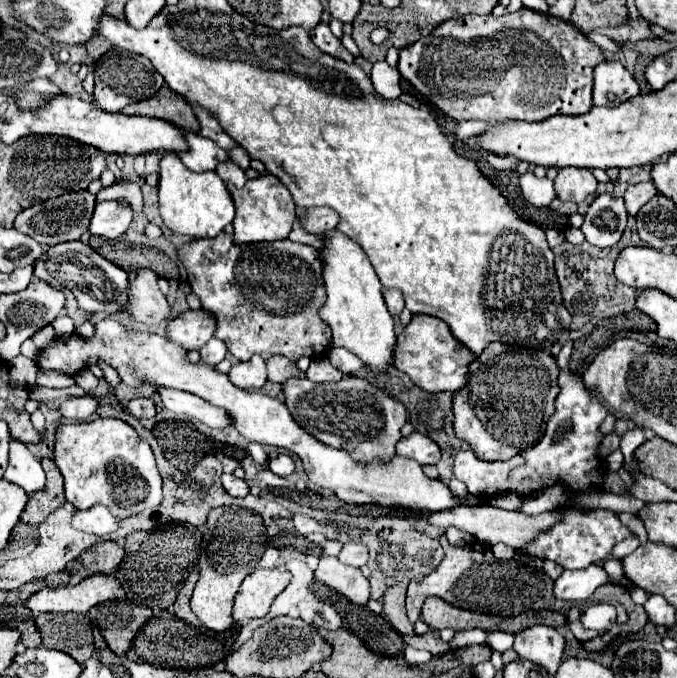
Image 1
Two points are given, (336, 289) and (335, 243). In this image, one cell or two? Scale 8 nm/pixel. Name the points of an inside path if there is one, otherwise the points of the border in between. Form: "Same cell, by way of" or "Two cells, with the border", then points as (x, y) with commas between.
Same cell, by way of (338, 266)

